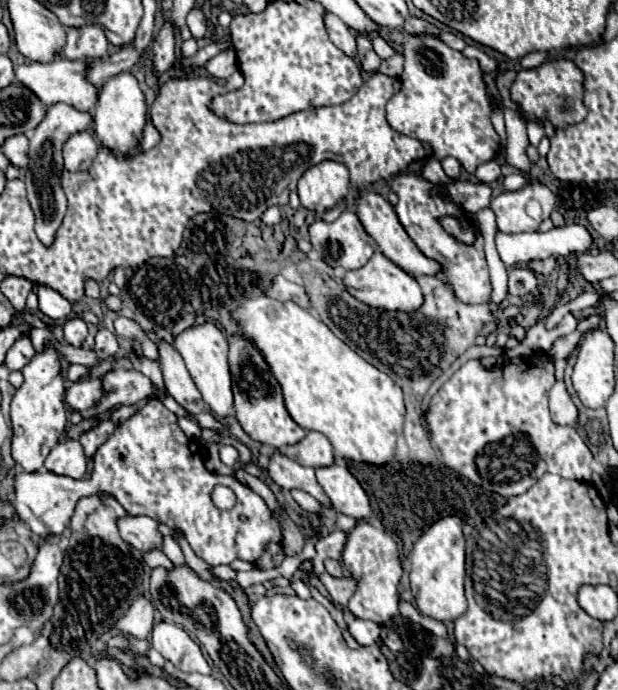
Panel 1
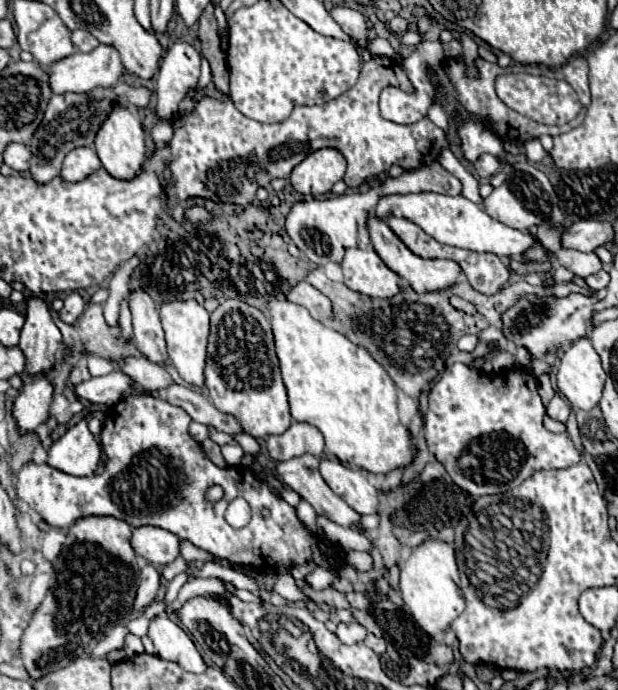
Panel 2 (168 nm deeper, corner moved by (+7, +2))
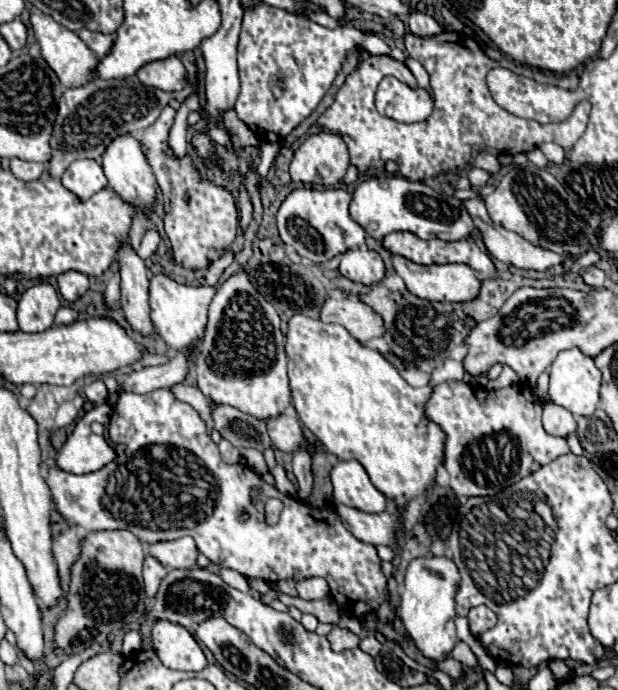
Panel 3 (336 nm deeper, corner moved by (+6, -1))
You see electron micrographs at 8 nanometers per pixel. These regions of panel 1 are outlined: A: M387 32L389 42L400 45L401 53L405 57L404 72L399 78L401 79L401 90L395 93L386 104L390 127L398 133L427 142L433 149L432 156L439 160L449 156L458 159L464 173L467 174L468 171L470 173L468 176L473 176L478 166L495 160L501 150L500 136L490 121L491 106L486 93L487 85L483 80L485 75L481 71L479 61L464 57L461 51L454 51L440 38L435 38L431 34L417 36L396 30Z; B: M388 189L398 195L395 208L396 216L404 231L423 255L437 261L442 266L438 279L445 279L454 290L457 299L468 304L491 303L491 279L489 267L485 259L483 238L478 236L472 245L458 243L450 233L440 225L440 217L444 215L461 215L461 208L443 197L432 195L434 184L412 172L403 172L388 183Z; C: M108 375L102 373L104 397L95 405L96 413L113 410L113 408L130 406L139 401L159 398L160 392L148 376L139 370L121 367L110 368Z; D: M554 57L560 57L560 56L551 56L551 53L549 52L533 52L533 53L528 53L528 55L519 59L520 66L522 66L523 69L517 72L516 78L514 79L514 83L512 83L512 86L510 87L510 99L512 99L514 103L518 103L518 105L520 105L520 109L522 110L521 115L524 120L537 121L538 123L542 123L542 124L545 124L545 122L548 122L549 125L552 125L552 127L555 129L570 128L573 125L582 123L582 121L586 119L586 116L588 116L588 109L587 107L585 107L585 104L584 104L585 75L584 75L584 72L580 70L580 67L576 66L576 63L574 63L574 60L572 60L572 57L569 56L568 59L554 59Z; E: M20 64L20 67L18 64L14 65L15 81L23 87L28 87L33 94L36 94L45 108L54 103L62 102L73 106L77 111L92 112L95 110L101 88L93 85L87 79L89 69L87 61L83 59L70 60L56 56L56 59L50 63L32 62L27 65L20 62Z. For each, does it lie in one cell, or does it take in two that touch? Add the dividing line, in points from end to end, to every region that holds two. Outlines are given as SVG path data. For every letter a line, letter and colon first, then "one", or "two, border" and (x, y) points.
A: one
B: one
C: one
D: two, border (550, 55), (539, 65), (523, 69)
E: one

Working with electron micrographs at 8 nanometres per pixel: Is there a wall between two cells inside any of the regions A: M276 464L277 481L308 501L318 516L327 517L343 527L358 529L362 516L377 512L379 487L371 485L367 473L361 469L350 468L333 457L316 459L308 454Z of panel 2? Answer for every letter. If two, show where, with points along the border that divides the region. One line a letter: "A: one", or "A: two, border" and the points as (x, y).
A: two, border (320, 459), (318, 471), (322, 480), (361, 516)

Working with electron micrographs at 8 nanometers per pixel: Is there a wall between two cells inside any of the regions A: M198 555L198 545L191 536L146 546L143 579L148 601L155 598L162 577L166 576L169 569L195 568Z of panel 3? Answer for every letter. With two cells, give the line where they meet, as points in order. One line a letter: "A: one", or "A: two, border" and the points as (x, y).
A: two, border (146, 553), (148, 552), (169, 568)

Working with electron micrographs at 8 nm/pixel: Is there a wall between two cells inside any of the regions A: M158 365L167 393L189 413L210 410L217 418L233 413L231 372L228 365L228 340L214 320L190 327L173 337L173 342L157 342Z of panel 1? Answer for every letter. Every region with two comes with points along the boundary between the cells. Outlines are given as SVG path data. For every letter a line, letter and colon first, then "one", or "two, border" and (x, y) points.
A: two, border (173, 342), (173, 346), (183, 359), (187, 372), (208, 409)

